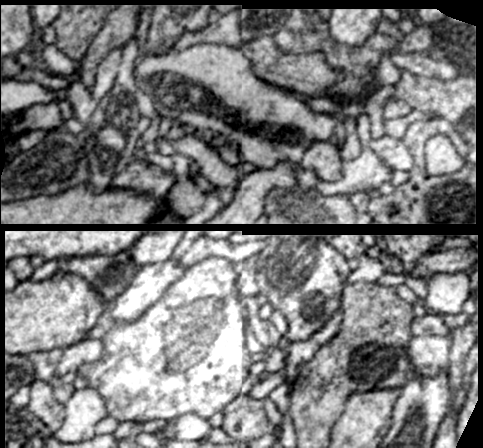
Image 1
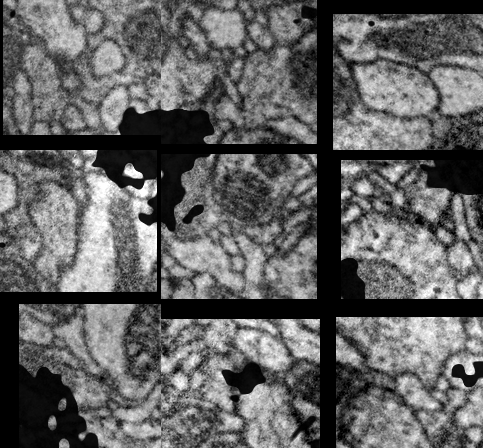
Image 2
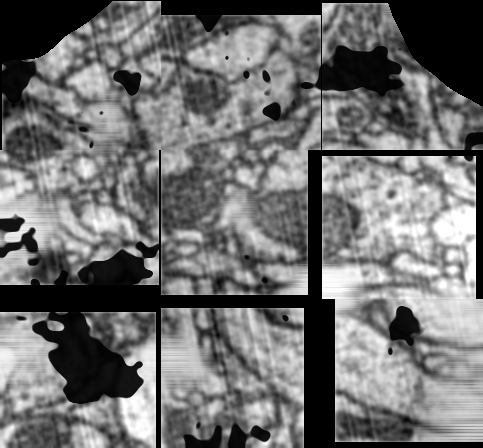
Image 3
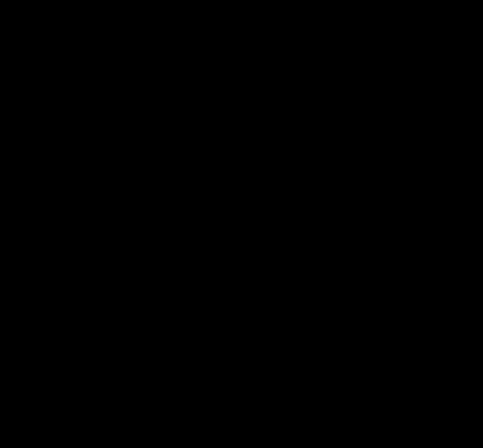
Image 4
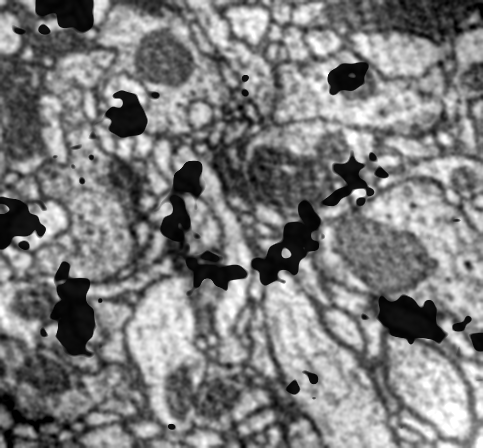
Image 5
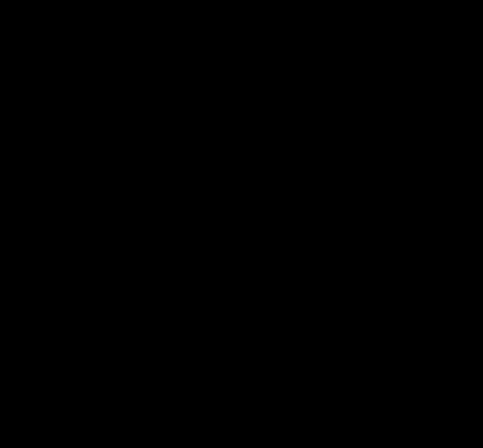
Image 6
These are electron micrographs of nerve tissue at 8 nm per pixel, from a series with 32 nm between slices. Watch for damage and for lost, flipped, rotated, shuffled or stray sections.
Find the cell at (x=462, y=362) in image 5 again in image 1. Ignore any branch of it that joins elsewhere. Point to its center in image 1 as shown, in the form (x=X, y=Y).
(x=44, y=364)

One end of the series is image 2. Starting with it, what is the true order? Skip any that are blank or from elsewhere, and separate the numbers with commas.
2, 1, 3, 5

